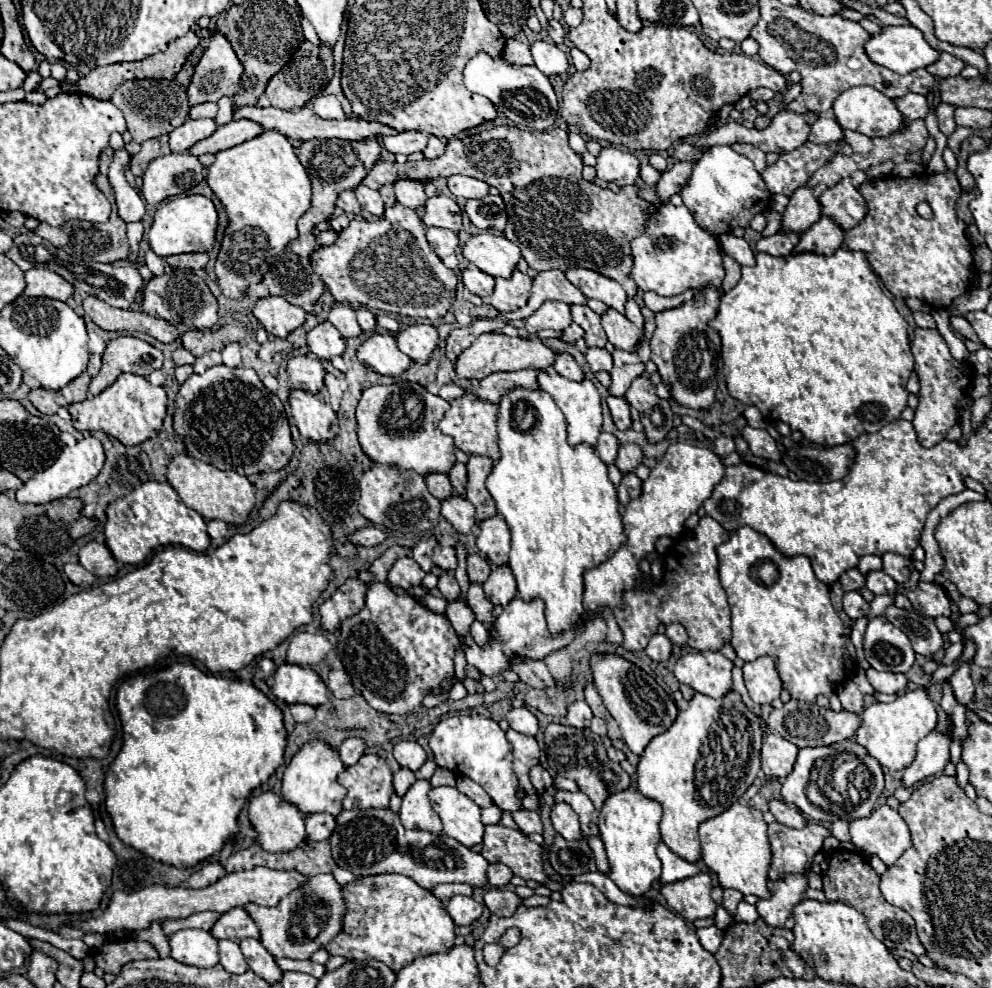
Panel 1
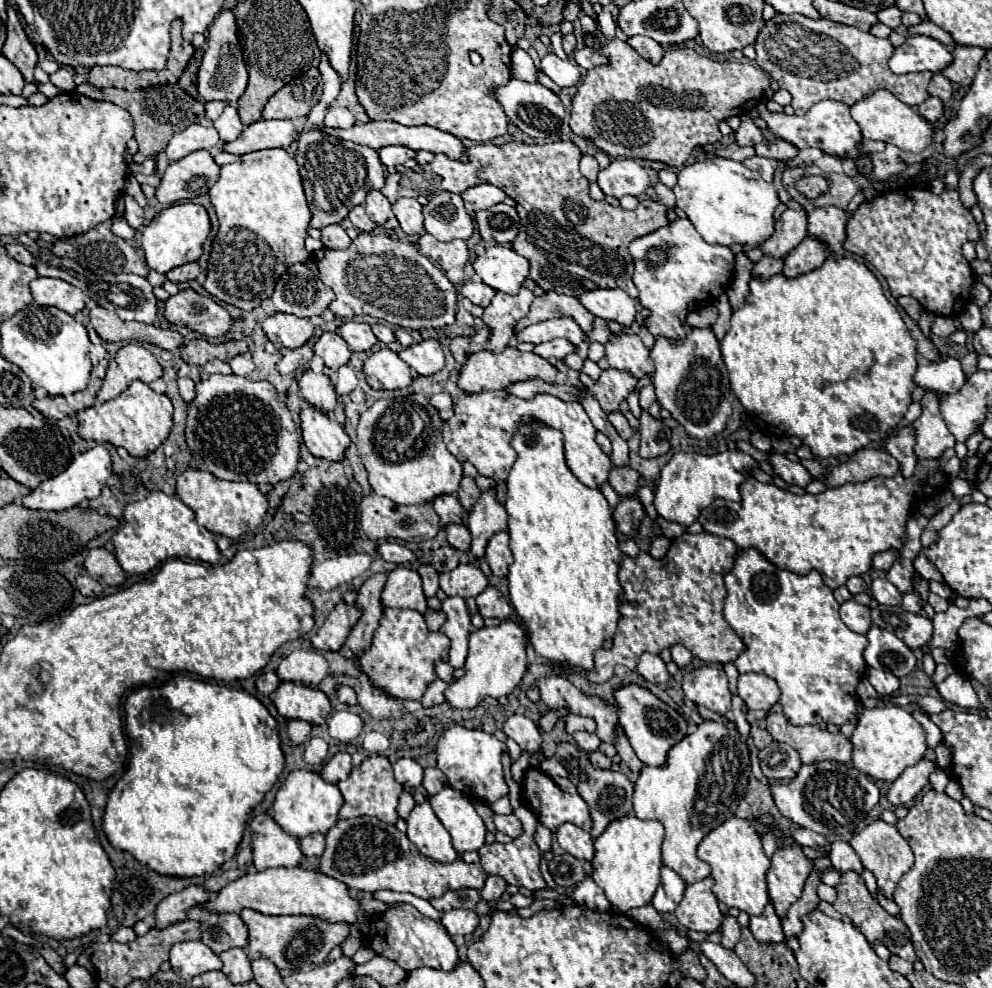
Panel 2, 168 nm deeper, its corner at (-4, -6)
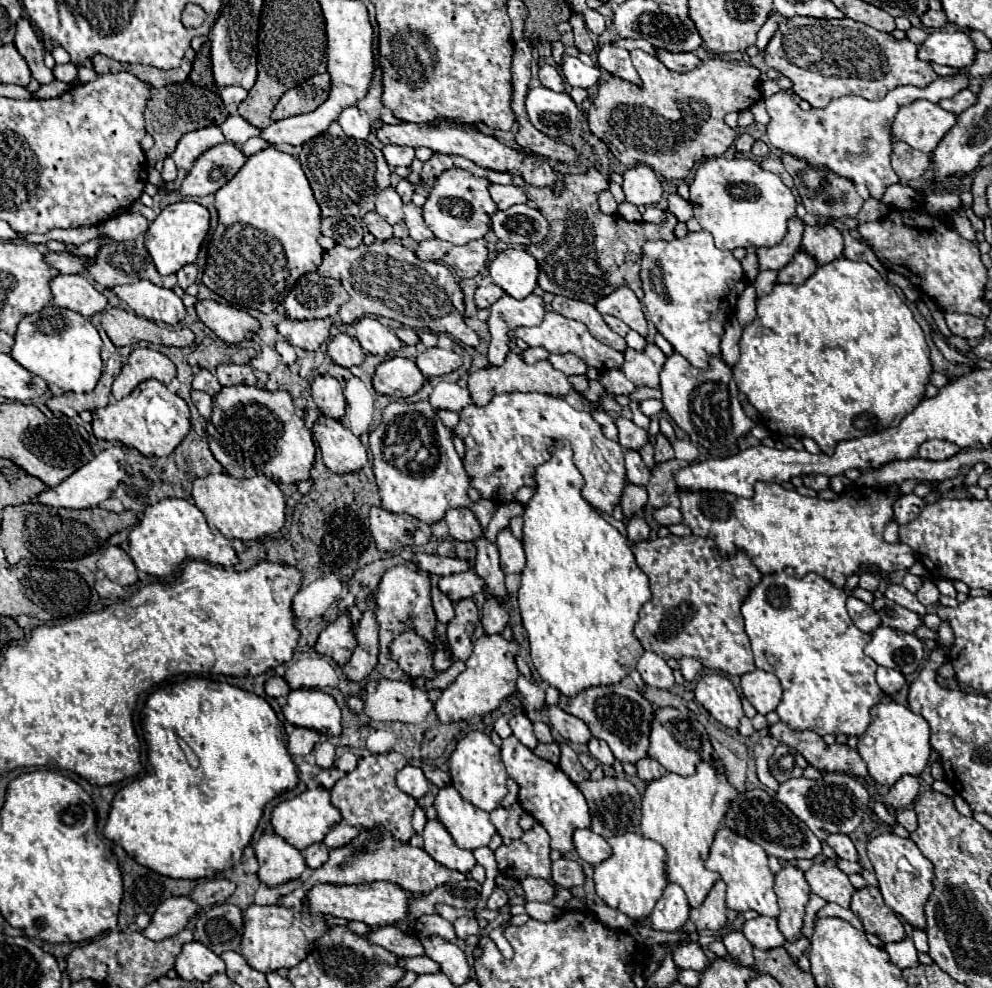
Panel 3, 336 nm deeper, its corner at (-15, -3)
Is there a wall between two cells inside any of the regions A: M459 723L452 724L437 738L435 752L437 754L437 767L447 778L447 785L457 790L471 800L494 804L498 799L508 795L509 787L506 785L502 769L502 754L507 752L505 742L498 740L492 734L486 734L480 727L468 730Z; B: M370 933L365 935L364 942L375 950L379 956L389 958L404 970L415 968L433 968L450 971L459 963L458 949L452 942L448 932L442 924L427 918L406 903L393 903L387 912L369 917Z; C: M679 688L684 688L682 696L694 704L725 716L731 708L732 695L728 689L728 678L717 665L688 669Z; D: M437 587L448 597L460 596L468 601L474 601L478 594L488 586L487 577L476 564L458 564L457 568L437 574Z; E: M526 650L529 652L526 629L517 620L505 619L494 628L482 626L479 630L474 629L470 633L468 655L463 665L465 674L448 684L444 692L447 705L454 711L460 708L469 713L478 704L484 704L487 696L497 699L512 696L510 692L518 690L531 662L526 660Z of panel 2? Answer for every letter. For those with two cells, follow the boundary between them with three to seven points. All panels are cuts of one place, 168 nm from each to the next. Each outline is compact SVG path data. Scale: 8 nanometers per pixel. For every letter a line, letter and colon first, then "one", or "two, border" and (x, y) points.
A: one
B: one
C: one
D: one
E: one

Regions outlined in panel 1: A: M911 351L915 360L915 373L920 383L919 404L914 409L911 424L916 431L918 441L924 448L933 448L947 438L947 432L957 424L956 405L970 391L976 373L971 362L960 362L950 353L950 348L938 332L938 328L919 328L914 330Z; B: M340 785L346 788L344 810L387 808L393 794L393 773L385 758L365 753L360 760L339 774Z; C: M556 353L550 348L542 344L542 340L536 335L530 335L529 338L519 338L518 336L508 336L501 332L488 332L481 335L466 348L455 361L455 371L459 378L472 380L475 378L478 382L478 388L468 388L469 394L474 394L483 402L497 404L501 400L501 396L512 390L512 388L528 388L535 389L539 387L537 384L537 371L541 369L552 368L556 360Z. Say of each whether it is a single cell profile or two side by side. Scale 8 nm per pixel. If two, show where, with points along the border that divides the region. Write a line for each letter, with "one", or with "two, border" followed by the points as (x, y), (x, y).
A: one
B: one
C: two, border (536, 371), (533, 368), (495, 371), (479, 380)

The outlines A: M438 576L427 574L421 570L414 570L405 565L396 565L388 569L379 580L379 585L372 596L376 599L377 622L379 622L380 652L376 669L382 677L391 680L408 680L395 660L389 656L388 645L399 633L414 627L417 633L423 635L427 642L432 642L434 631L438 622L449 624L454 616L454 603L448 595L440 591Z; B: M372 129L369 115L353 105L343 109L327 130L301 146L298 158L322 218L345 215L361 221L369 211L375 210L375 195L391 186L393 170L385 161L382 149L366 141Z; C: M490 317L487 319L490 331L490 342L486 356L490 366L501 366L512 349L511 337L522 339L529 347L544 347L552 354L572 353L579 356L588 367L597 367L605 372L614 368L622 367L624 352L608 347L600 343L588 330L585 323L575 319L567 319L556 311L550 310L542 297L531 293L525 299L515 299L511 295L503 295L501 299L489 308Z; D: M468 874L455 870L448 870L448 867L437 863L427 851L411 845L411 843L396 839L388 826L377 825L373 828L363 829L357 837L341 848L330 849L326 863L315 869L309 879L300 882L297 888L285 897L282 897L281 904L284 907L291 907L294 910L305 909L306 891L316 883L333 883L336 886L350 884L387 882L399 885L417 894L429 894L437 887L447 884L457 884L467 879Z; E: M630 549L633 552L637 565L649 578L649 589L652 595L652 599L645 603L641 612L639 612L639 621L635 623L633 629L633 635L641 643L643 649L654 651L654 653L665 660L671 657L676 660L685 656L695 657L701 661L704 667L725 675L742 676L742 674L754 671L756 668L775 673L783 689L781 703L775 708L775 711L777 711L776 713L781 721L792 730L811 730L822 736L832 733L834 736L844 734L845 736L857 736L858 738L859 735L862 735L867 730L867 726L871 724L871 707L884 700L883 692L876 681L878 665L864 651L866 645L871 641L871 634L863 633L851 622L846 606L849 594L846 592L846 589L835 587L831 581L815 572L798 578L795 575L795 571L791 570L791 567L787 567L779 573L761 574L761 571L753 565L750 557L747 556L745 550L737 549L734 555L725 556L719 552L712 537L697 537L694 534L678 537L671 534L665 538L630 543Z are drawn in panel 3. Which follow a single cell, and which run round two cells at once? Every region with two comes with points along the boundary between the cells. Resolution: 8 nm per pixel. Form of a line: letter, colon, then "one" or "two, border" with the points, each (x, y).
A: two, border (431, 575), (429, 577), (431, 583), (431, 604), (435, 618), (438, 621)
B: two, border (336, 122), (348, 136), (365, 140)
C: two, border (548, 308), (540, 323), (518, 326), (510, 334), (511, 336)
D: one
E: two, border (762, 574), (739, 607), (756, 667)

